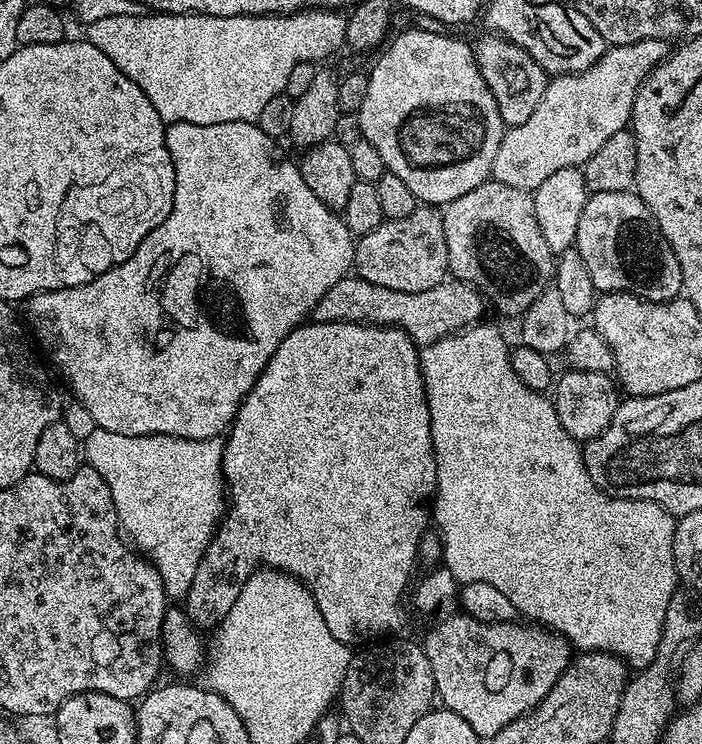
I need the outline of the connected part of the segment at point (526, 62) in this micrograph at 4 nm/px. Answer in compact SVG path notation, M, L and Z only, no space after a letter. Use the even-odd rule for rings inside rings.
M484 34L480 41L475 41L474 51L478 70L490 94L494 94L494 102L498 102L498 114L504 125L513 128L526 122L526 118L534 114L534 106L538 106L542 99L550 79L548 73L538 66L538 62L534 62L534 58L530 58L530 54L526 54L526 50L522 50L522 46L510 42L504 36Z

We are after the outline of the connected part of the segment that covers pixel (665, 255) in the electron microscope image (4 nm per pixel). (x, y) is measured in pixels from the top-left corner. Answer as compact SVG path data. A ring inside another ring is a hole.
M635 191L591 193L579 219L574 251L582 254L582 262L590 270L590 282L594 282L597 293L629 292L650 302L675 300L683 293L682 266L678 266L670 242L666 242L646 202Z

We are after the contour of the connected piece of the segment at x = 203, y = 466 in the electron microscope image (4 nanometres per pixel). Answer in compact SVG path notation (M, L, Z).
M96 427L94 434L82 441L82 456L87 467L98 470L106 486L110 486L110 498L114 498L123 535L152 561L164 583L164 593L173 601L183 601L190 590L190 582L194 582L194 570L198 570L198 562L208 549L226 508L222 470L224 440L218 436L195 440L177 436L110 434L110 430Z

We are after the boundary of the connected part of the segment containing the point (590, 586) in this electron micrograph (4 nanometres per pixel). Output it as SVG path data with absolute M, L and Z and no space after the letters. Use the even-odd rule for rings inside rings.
M477 322L462 329L461 332L456 332L452 336L442 338L433 344L425 344L420 348L420 369L422 370L424 389L426 390L428 409L430 410L430 434L432 435L434 458L436 459L434 528L440 531L440 544L444 547L443 567L447 568L449 574L461 585L470 582L490 582L495 589L499 589L500 593L506 594L506 597L510 598L510 602L517 607L521 617L527 618L529 621L535 622L537 625L543 626L551 631L560 633L560 635L572 645L573 649L579 650L580 652L611 652L612 655L620 657L620 659L628 665L629 669L639 670L641 668L649 668L649 666L656 661L656 657L660 655L660 639L662 638L662 630L664 629L666 606L670 606L670 598L678 591L676 563L672 557L672 543L674 542L674 530L676 529L677 517L673 516L671 512L667 512L662 506L658 506L649 500L627 500L626 498L612 496L609 492L603 492L596 483L592 481L584 465L584 454L581 445L570 434L566 434L566 430L558 422L555 403L553 403L545 393L530 390L530 386L526 386L526 382L522 382L522 378L518 378L518 374L514 374L514 370L510 366L510 358L512 357L510 344L507 344L507 342L500 337L500 332L494 325L484 323L485 322Z

